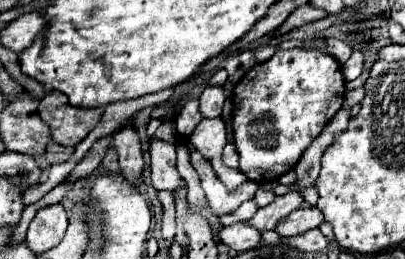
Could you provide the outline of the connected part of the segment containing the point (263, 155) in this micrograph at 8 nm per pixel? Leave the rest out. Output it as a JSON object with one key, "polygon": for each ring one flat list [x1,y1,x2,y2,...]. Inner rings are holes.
{"polygon":[[290,48,278,50,270,60,256,64,248,70,242,80,232,90,234,118,240,120,234,126,234,144,240,156,240,170,248,180,270,182,296,166,302,152,312,144,312,140,322,132,322,128,332,120,332,116,342,108,346,94,346,82,338,60,316,48]]}

